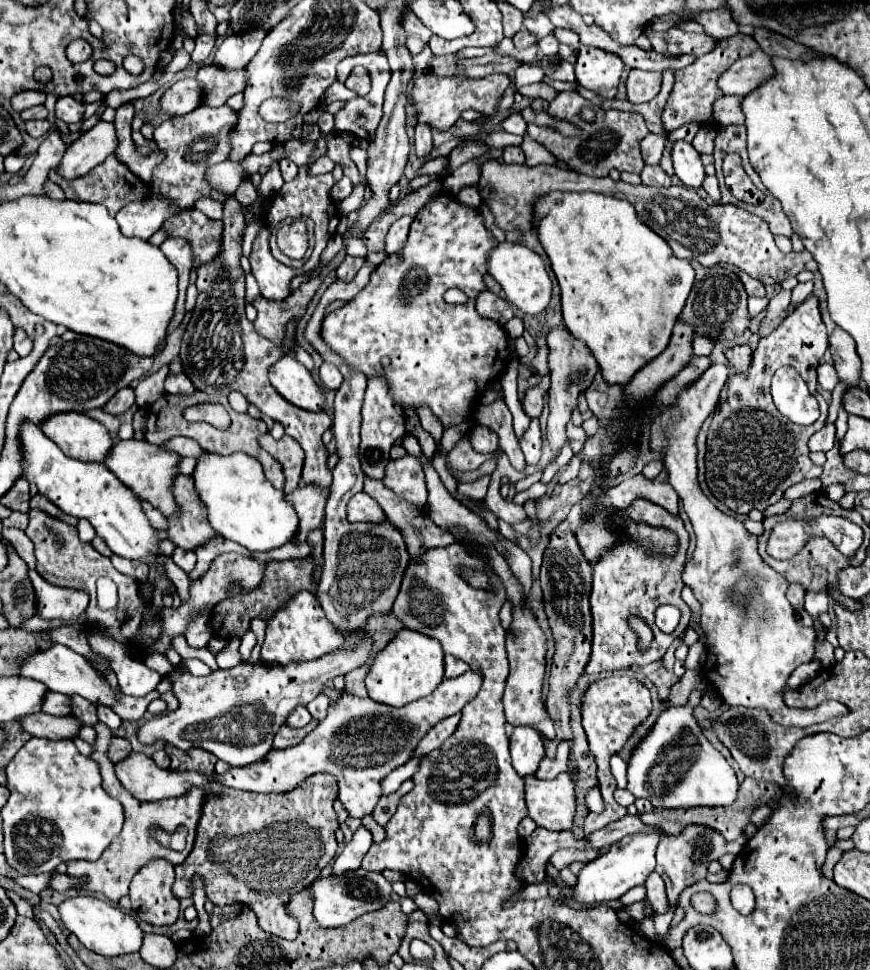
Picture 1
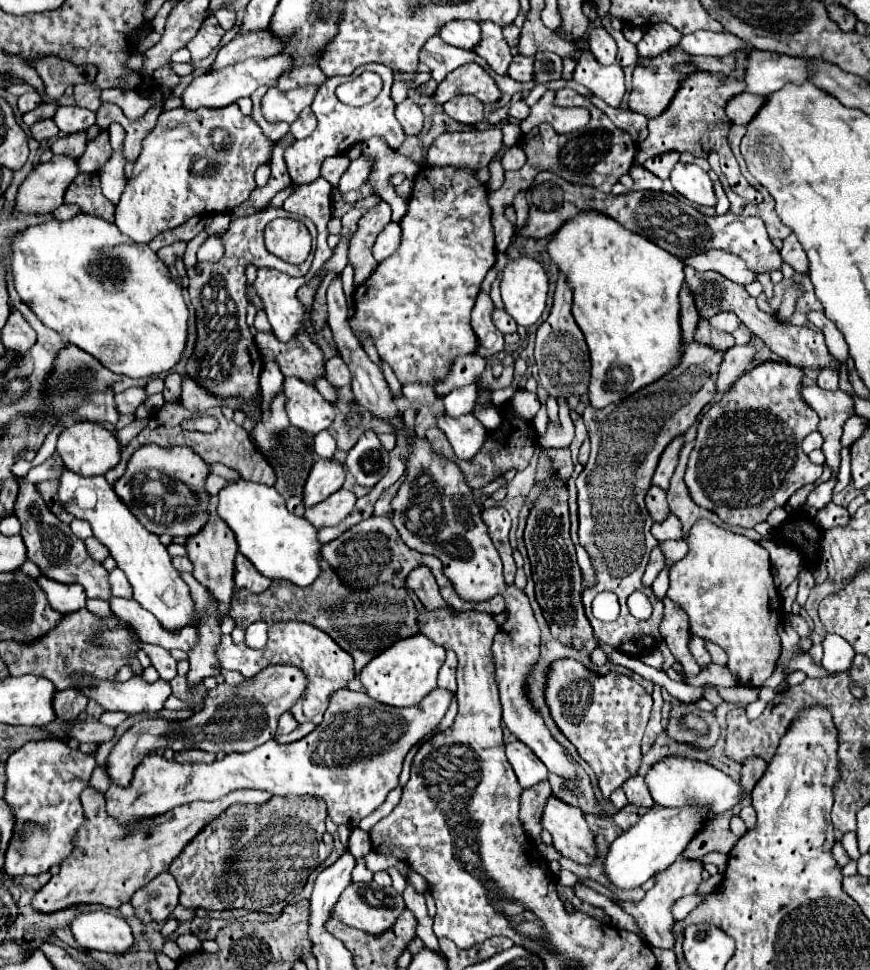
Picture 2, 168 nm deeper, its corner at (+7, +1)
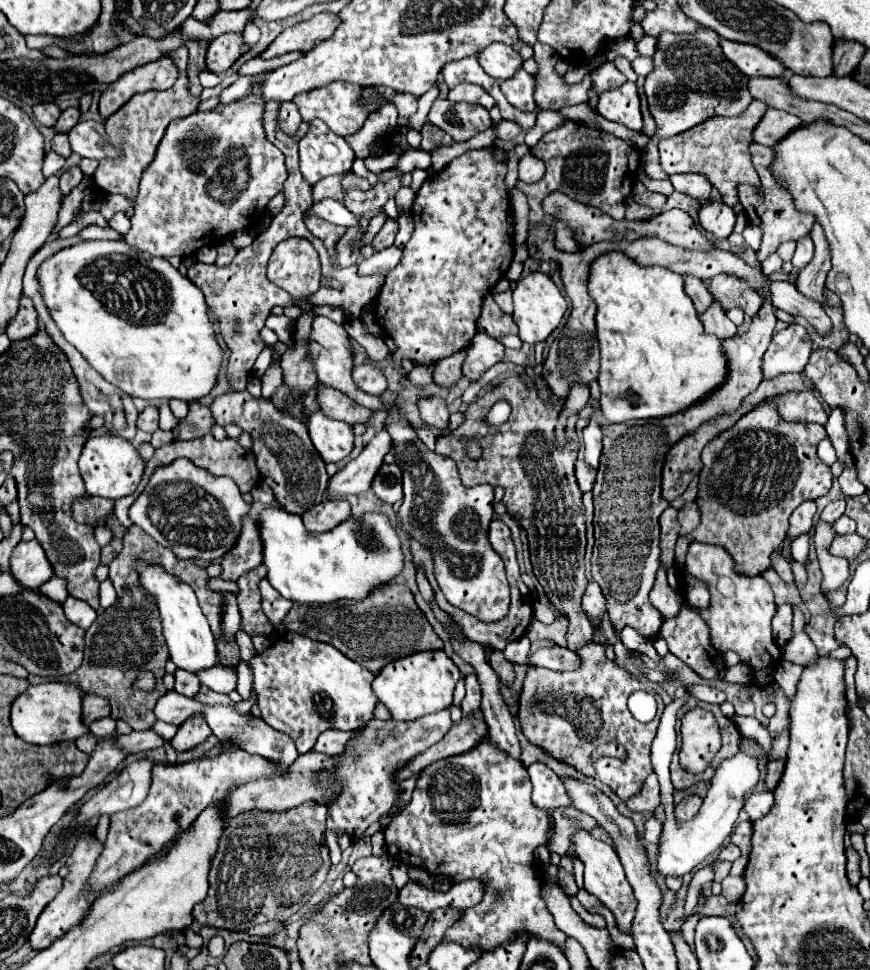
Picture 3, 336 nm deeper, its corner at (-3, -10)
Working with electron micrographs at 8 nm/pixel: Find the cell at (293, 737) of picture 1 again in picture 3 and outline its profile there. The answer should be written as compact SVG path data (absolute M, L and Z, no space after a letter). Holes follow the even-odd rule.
M325 731L319 739L313 751L319 753L327 753L327 755L343 755L347 743L355 739L355 731L353 733L345 733L345 731Z

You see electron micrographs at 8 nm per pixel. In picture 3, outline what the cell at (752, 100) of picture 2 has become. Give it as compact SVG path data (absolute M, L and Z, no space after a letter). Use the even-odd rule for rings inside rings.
M767 109L767 115L761 119L761 123L753 131L753 139L759 145L775 149L779 139L785 139L797 125L803 125L803 121L787 111L779 109Z

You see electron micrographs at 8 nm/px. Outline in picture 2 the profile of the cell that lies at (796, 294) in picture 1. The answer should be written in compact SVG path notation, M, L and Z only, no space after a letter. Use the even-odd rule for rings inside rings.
M793 234L783 240L781 258L783 258L783 262L787 262L789 266L793 266L793 270L795 270L797 274L807 274L807 272L809 272L809 260L807 260L801 244L797 242L797 238L795 238Z

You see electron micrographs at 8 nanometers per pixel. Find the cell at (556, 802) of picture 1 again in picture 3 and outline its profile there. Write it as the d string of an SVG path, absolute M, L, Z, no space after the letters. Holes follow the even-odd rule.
M579 831L573 835L573 847L577 849L579 859L585 865L585 889L587 893L591 893L593 897L599 899L601 905L605 905L613 915L615 915L615 923L617 927L631 935L631 919L635 917L635 897L631 891L629 881L625 879L625 871L623 865L619 861L619 857L615 855L615 849L603 841L597 841L589 835L589 831Z

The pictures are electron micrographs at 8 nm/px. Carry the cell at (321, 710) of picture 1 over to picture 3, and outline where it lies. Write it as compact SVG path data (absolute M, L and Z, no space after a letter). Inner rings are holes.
M287 631L281 639L273 641L263 653L249 661L253 669L253 689L259 695L259 709L263 721L277 731L287 733L299 751L309 753L317 737L327 729L355 731L373 719L373 711L379 703L371 689L373 673L359 663L347 659L335 647L311 641L305 635Z

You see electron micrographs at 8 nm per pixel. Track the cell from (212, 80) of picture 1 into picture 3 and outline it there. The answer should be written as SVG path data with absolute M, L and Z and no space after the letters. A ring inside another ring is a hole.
M319 13L311 17L305 23L299 23L291 29L285 29L269 47L267 51L261 53L263 59L271 59L289 51L309 51L315 47L315 43L321 43L323 39L331 39L335 35L339 25L339 15L337 13Z

